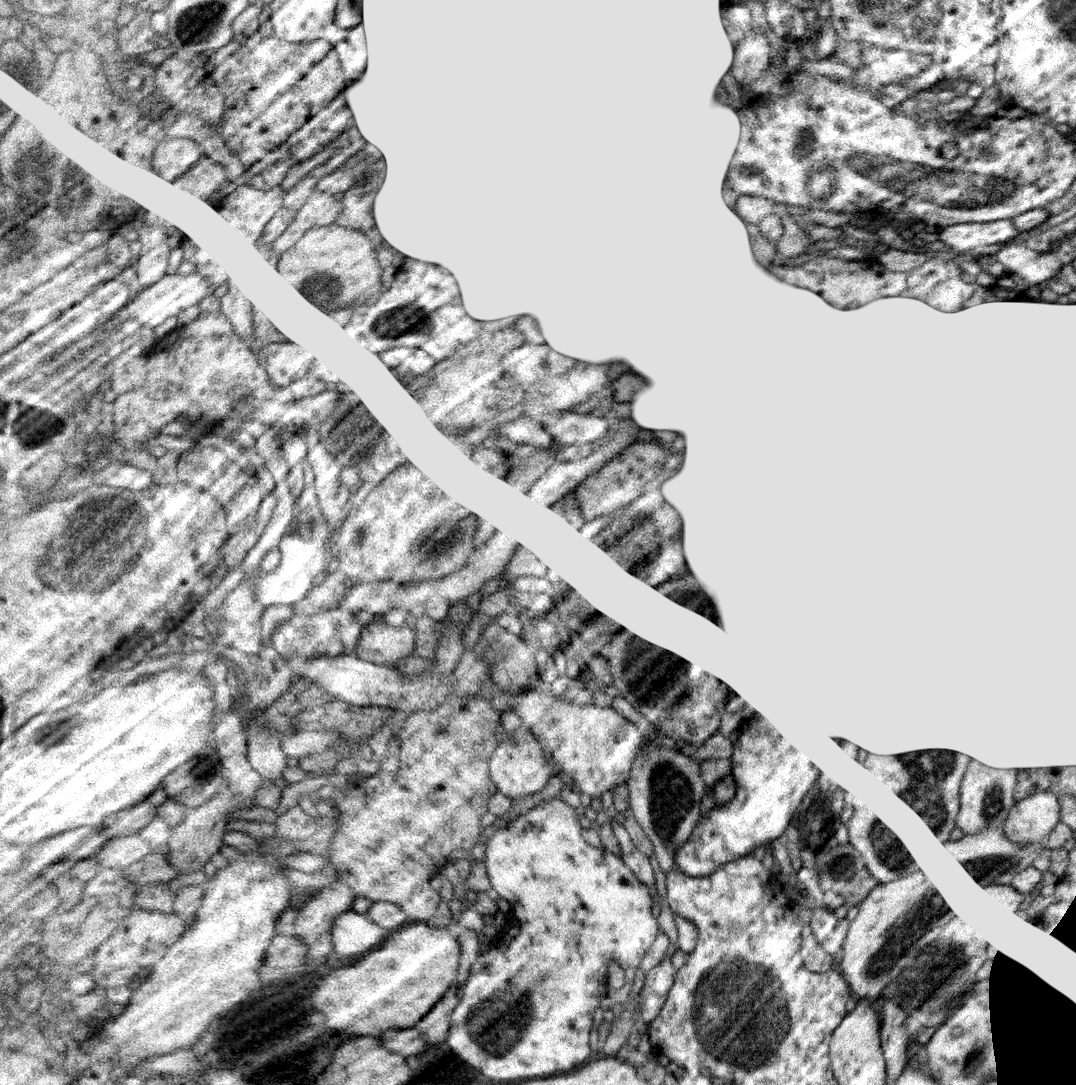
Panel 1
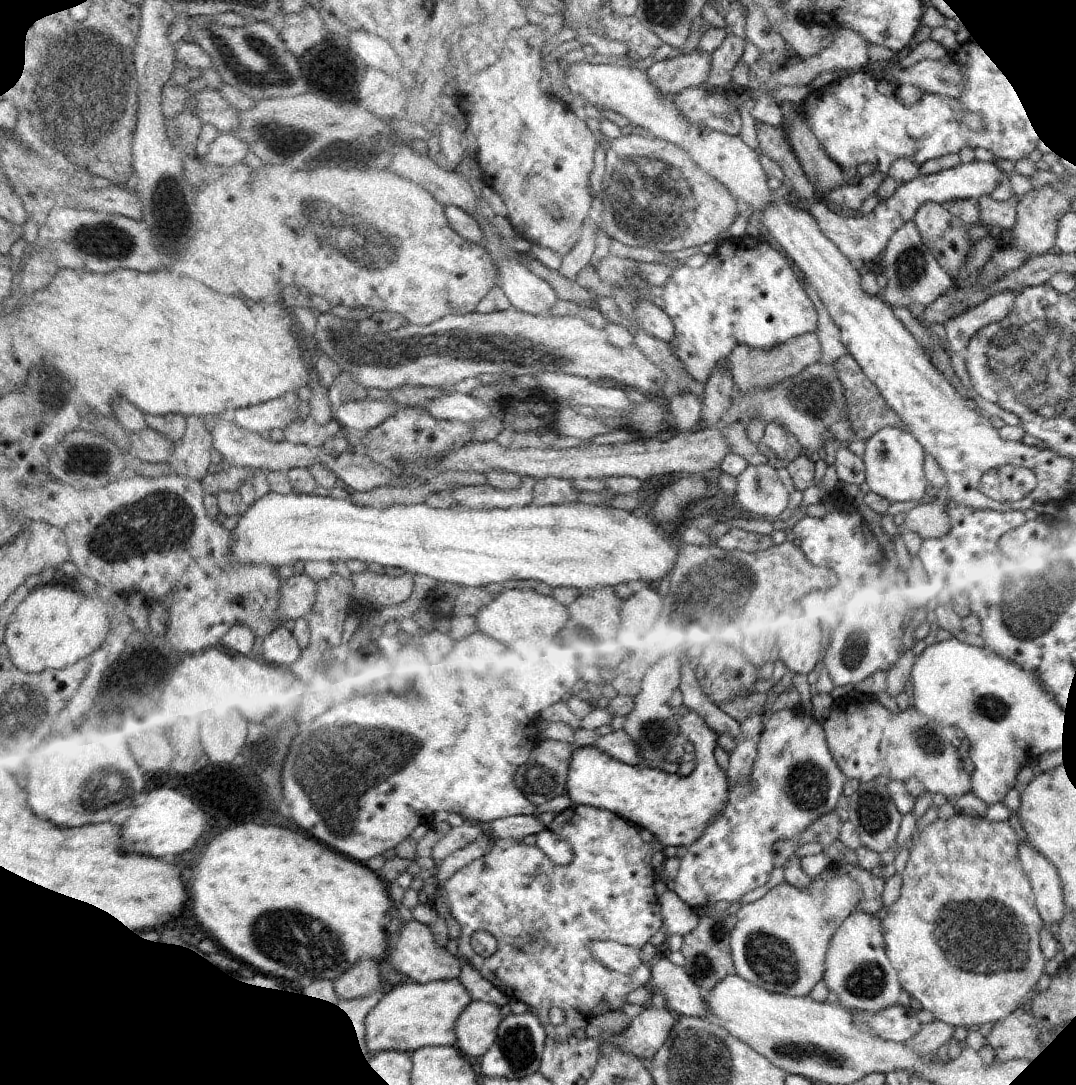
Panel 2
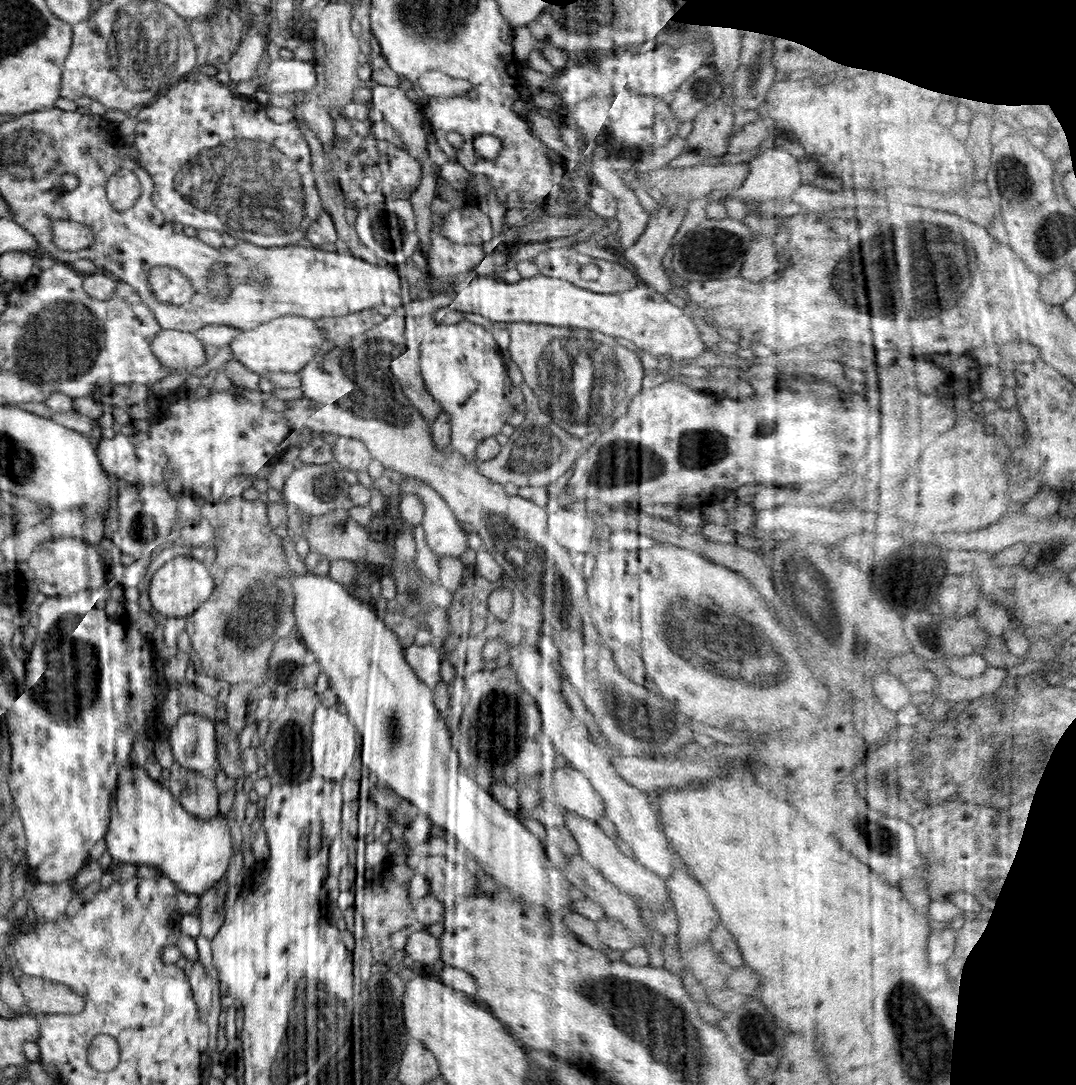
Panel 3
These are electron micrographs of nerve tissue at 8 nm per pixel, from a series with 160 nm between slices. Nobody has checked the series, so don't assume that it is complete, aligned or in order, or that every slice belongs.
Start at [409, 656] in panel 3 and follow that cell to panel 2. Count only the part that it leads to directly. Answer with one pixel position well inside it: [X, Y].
[485, 498]

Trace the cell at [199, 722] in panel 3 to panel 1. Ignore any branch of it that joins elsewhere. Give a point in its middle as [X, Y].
[775, 765]

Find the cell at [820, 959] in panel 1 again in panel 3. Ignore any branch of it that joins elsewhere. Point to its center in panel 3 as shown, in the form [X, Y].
[43, 998]

